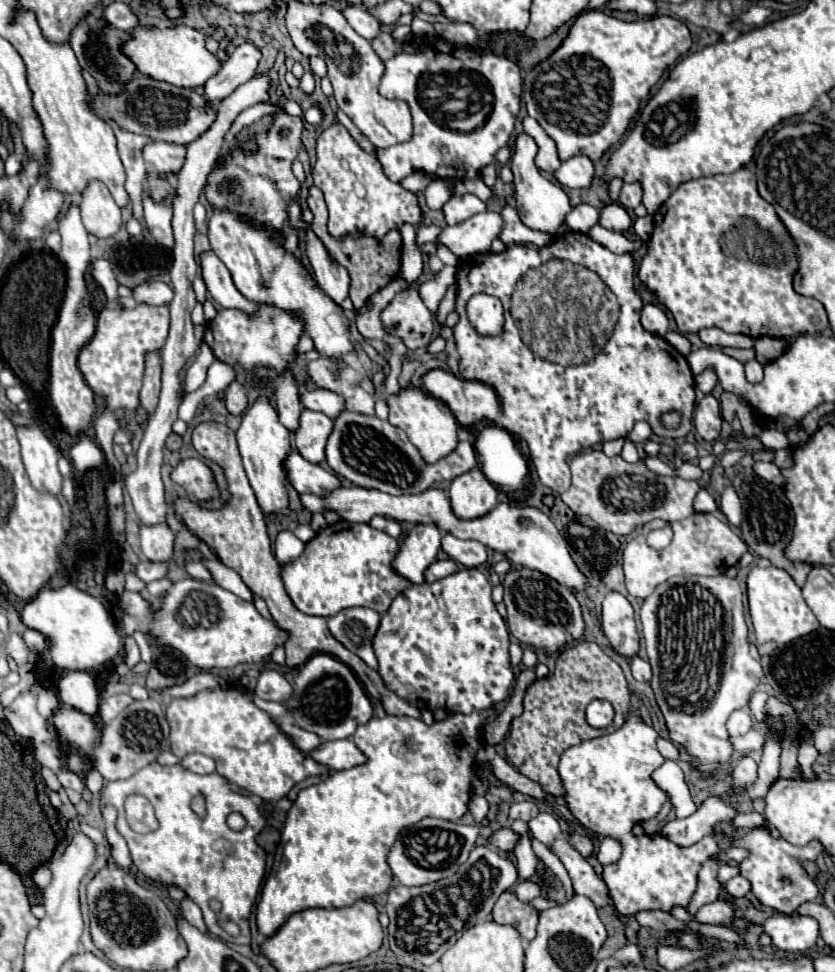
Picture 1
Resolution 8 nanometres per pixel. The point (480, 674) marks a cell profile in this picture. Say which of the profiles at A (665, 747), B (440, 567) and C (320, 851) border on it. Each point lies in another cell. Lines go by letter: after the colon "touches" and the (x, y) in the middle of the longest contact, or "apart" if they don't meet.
A: apart
B: touches (443, 577)
C: touches (472, 712)

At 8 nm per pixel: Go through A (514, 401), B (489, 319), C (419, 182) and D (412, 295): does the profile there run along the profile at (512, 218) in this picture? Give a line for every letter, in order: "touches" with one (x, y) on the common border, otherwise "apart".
A: touches (544, 245)
B: apart
C: apart
D: apart

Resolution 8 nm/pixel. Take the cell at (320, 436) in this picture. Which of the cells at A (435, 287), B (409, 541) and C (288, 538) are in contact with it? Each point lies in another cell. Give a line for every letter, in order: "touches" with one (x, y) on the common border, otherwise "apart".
A: apart
B: apart
C: apart

